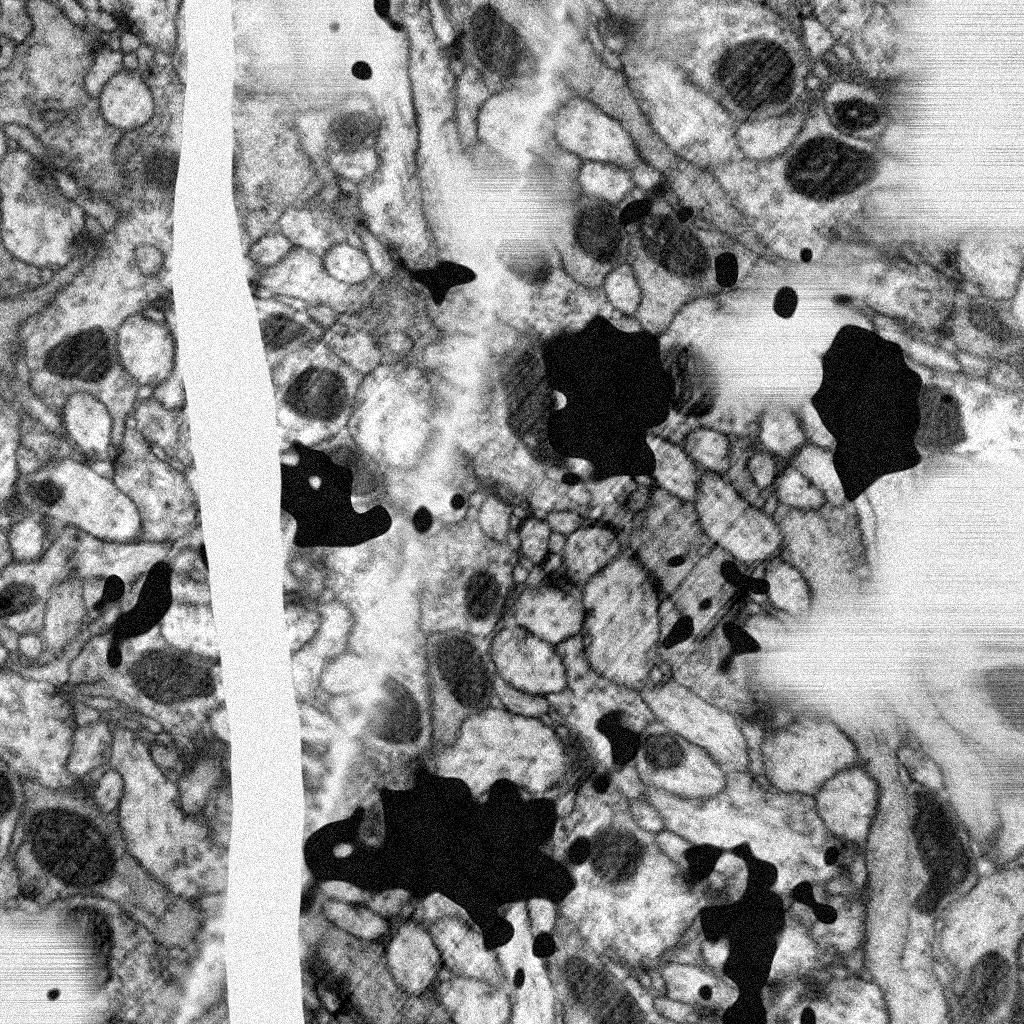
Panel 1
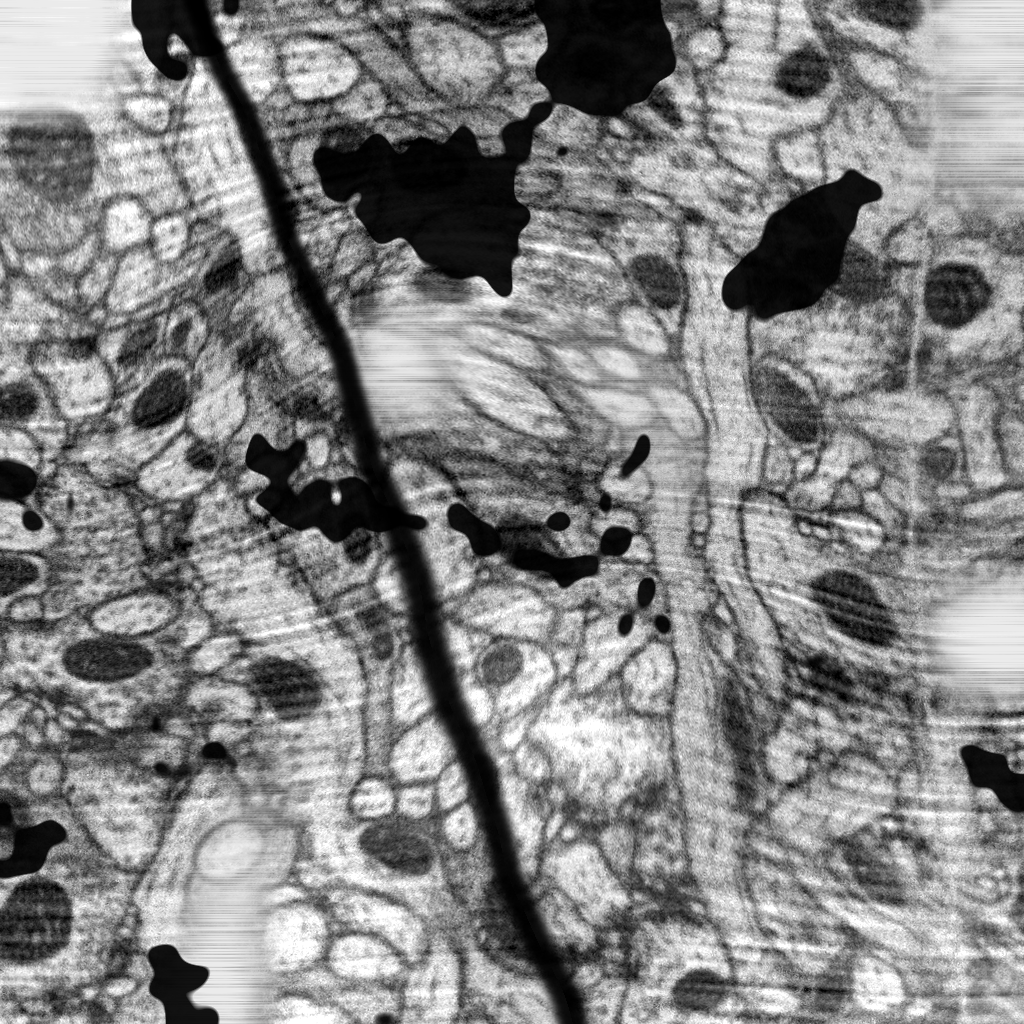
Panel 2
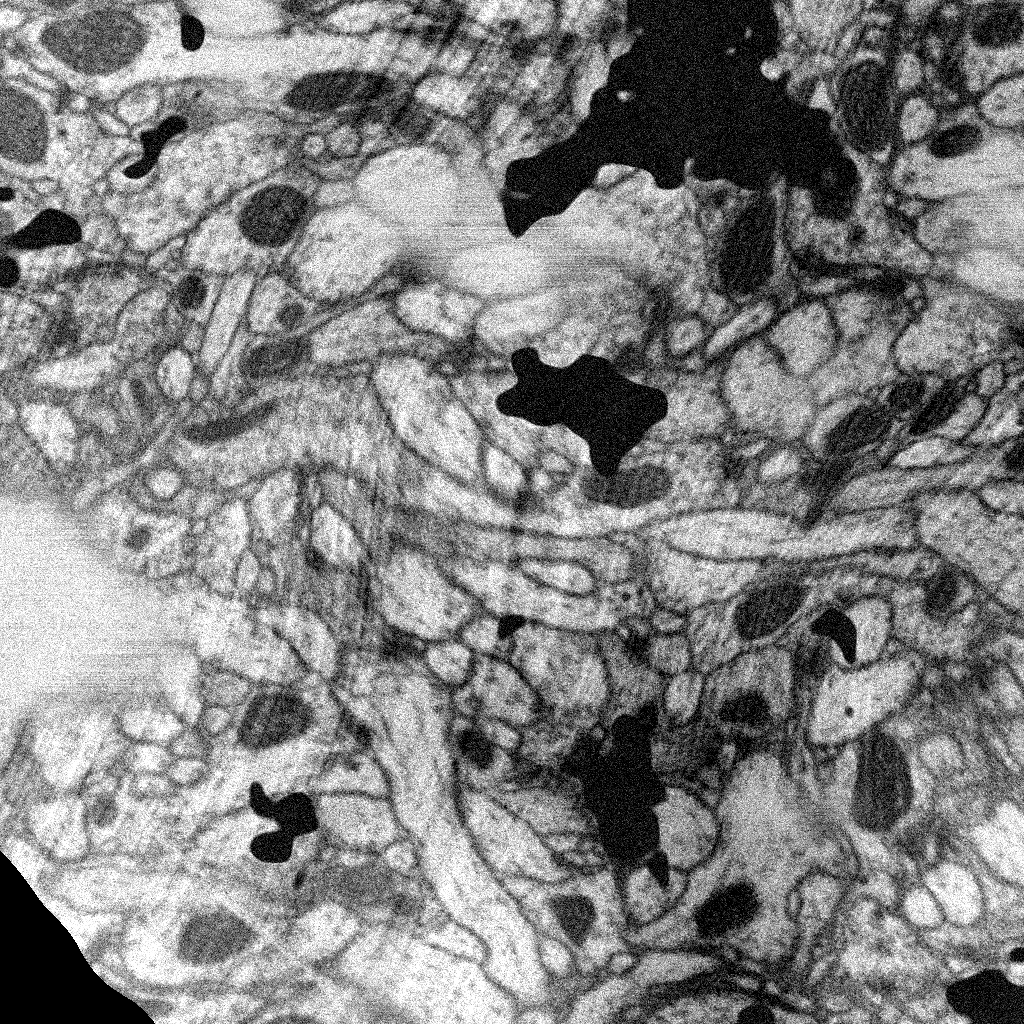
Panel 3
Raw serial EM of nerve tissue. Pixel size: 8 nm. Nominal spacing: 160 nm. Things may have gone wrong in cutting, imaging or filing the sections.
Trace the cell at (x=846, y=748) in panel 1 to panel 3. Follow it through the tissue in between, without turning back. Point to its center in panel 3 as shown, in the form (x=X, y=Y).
(x=228, y=312)

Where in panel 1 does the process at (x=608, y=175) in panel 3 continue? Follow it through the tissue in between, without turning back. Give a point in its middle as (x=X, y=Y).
(x=306, y=721)

